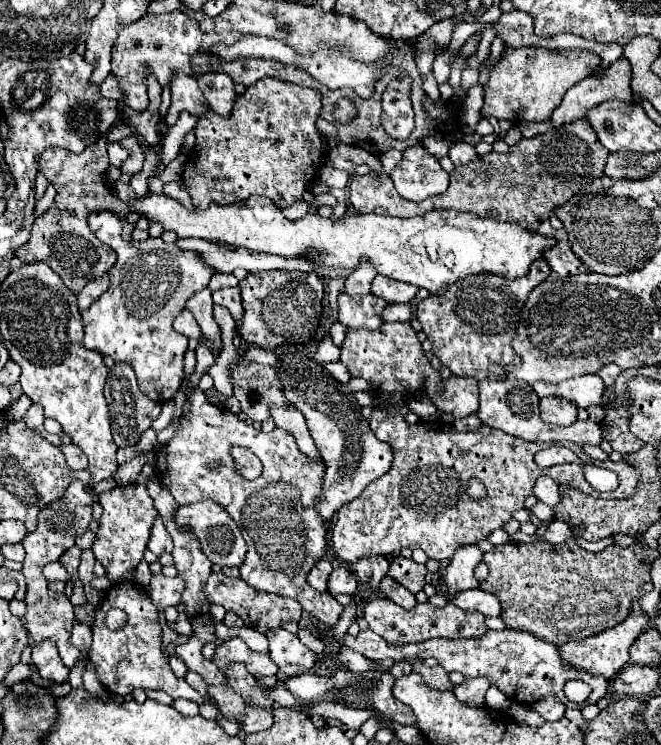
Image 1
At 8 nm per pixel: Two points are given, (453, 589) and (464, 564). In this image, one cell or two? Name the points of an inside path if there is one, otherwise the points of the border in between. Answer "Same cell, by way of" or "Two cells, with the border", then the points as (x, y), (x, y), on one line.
Same cell, by way of (452, 581)

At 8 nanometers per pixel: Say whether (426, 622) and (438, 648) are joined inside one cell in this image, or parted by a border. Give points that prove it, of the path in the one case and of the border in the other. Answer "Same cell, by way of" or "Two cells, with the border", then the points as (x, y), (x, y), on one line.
Two cells, with the border (369, 628), (375, 634), (381, 635), (386, 641), (394, 645), (419, 643), (433, 638), (479, 639), (489, 630)

